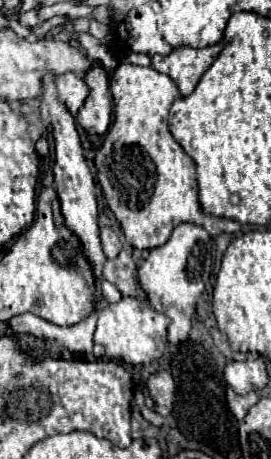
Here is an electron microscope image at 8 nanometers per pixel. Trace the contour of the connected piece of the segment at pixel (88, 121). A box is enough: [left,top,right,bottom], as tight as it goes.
[76,62,112,134]

